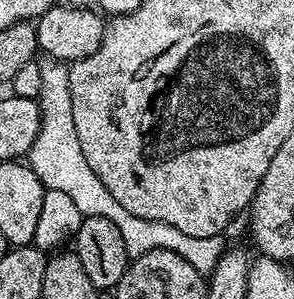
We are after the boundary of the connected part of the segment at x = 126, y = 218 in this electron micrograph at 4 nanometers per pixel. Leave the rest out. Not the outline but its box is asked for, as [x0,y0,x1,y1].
[26,59,226,275]

